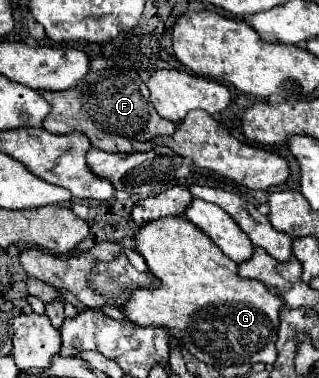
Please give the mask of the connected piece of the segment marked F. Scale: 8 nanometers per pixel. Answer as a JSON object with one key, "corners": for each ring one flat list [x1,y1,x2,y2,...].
{"corners":[[105,70,101,74,97,72,89,72,75,88,71,90,63,90,63,92,55,92,55,102,53,100,53,92,43,92,43,98,51,104,51,112,43,122,43,128,53,132,53,134,69,134,69,132,83,132,89,140,91,146,101,148,105,152,133,152,133,142,149,142,155,136,171,136,177,126,165,118,161,118,157,114,157,110,153,108,151,100,149,100,149,90,143,84,143,80,139,78,139,74,133,72,119,72,119,70]]}

